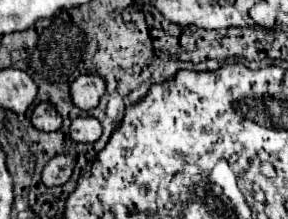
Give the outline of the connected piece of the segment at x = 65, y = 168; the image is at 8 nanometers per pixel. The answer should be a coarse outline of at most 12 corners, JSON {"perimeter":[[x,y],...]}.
{"perimeter":[[56,155],[48,161],[42,181],[48,187],[64,185],[72,177],[70,155]]}

